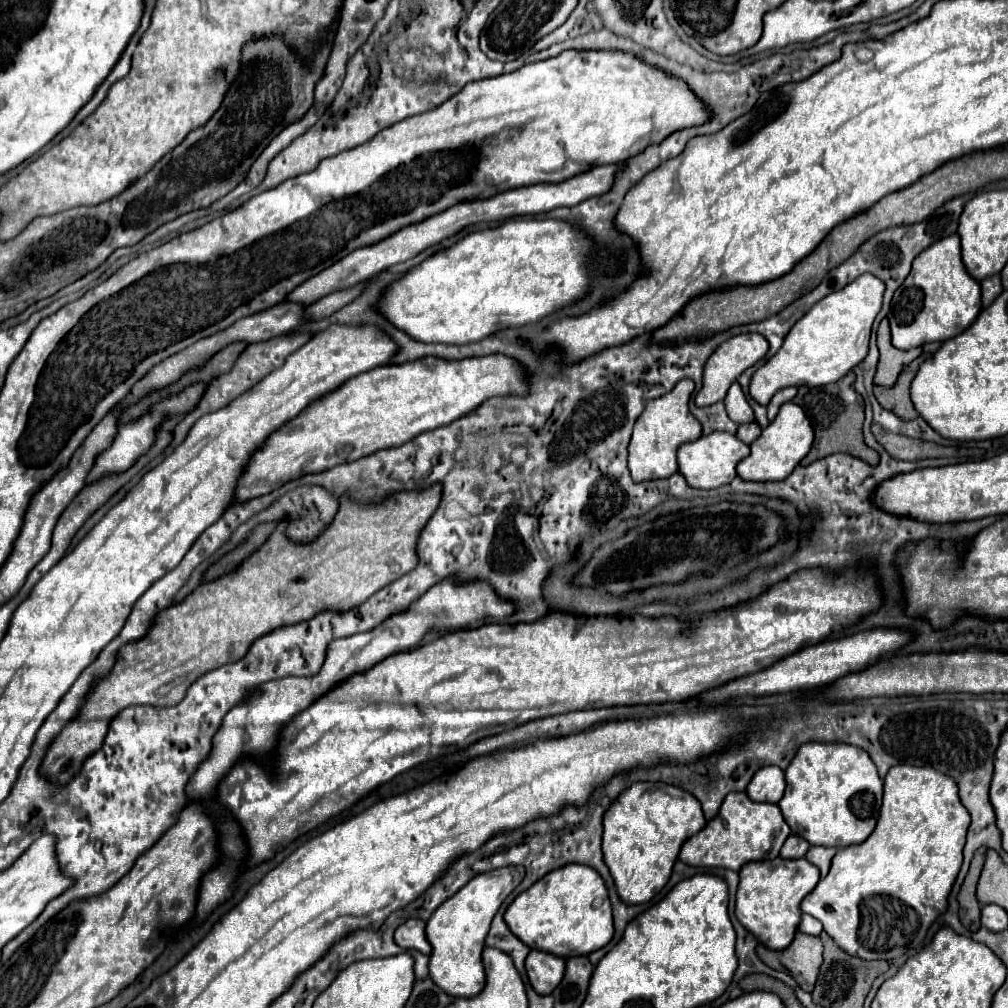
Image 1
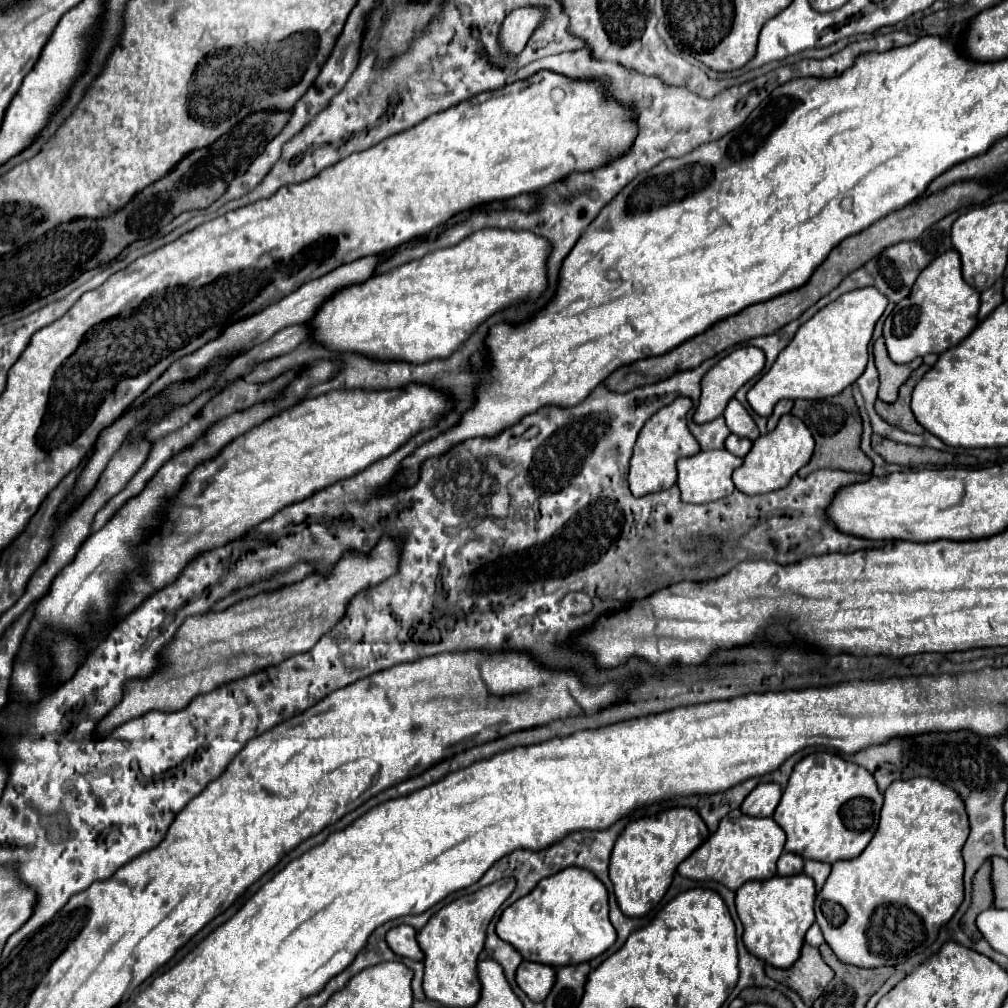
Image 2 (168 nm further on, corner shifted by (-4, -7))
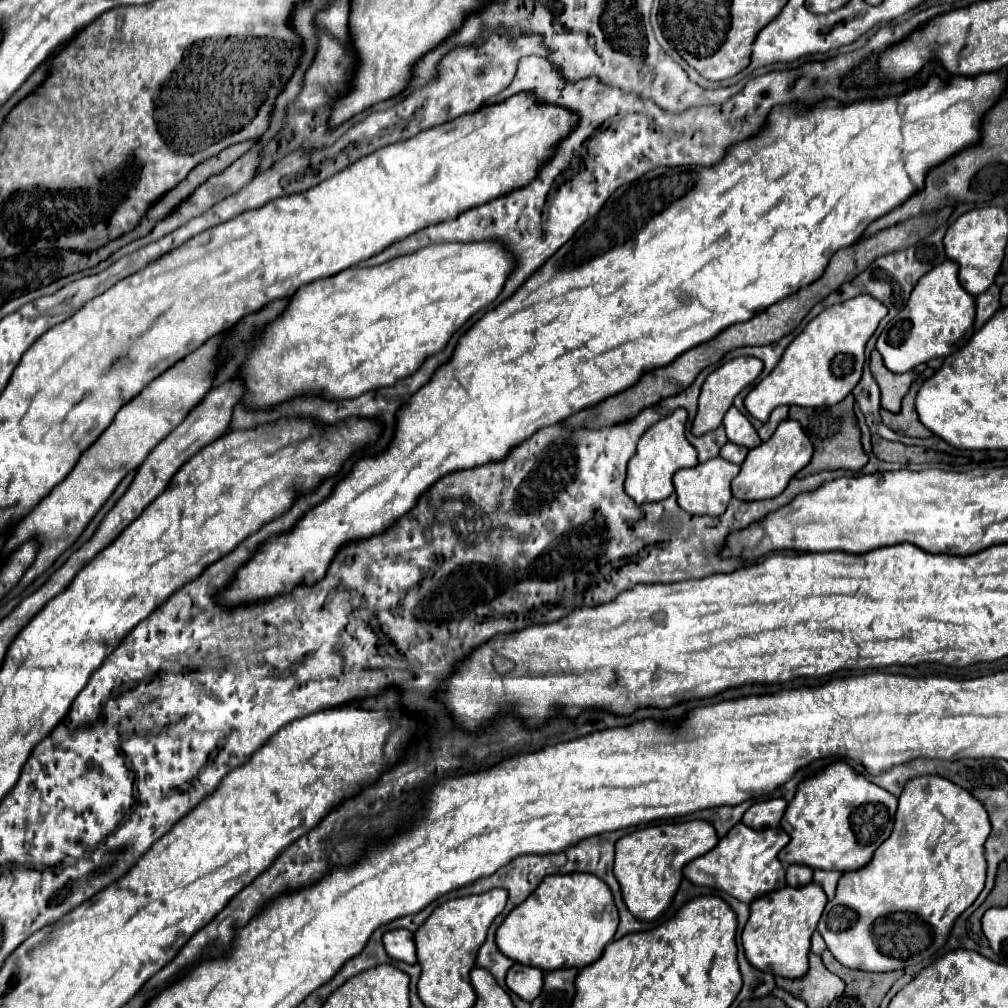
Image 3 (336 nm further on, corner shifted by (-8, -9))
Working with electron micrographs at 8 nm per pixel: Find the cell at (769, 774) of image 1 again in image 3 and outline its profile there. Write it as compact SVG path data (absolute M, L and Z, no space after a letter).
M766 799L754 803L742 817L742 823L752 829L766 829L766 827L778 827L782 815L786 809L784 799Z

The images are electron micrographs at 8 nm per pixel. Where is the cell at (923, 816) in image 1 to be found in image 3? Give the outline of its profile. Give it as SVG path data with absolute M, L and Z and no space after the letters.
M916 777L916 779L910 779L904 785L902 795L898 799L898 811L896 811L896 817L894 817L894 831L890 833L890 839L886 839L878 847L878 851L874 851L872 861L866 863L864 869L842 873L842 879L838 881L838 891L836 891L834 899L826 903L826 909L824 909L822 919L818 923L818 931L824 937L824 941L826 941L828 949L832 951L834 959L838 963L842 963L844 967L850 967L850 969L862 969L862 971L894 971L894 969L904 969L904 967L916 965L922 959L932 957L946 943L954 919L964 909L968 909L974 903L974 899L980 895L980 891L984 889L986 861L984 861L984 849L982 847L984 847L984 841L986 841L988 835L990 835L990 821L988 821L986 809L966 789L962 789L962 787L946 781L942 777Z

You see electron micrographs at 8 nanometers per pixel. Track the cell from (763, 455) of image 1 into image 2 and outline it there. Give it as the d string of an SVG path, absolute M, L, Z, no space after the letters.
M784 415L776 429L766 433L766 435L760 435L750 453L744 457L744 463L742 467L738 467L734 473L732 473L732 481L734 481L734 487L746 495L758 495L758 493L770 493L770 491L778 491L782 487L788 485L790 477L796 475L796 471L800 467L804 467L810 457L812 457L812 451L814 451L814 439L808 431L808 427L794 415Z

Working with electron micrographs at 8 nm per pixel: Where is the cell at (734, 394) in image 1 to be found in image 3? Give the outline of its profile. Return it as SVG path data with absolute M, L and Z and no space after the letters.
M736 407L728 409L728 413L724 417L724 427L726 427L728 441L732 441L732 443L744 445L748 449L758 447L762 443L756 429L752 427L752 423Z

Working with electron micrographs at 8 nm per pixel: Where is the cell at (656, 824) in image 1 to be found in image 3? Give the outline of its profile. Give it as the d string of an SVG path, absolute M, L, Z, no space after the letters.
M694 819L684 823L664 823L638 829L616 841L614 875L622 889L622 899L630 913L640 921L658 919L674 899L682 879L682 867L708 853L718 843L716 831L708 821Z

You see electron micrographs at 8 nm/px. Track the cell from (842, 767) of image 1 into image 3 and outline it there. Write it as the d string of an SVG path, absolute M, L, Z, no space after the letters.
M834 761L814 775L798 783L794 799L786 807L786 817L782 817L780 827L790 835L790 843L780 851L780 861L784 865L808 865L812 869L834 869L834 871L854 871L864 867L874 849L884 843L894 825L898 799L886 789L870 783L860 773L856 773L846 761Z

